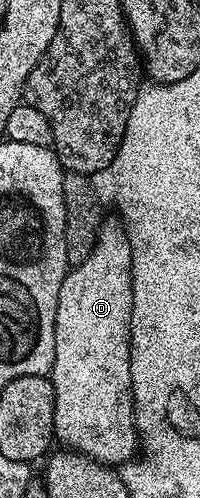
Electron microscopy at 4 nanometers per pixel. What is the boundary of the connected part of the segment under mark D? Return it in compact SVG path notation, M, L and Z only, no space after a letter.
M105 222L100 225L100 233L94 242L94 250L80 264L69 267L64 275L62 286L58 290L58 310L56 311L56 325L54 326L54 366L50 379L54 386L54 436L61 445L67 446L73 452L80 452L91 460L105 466L123 466L133 459L138 452L138 433L136 419L132 409L132 379L130 378L130 350L132 349L132 335L130 334L130 318L132 317L132 251L130 238L126 234L123 224L119 222Z

